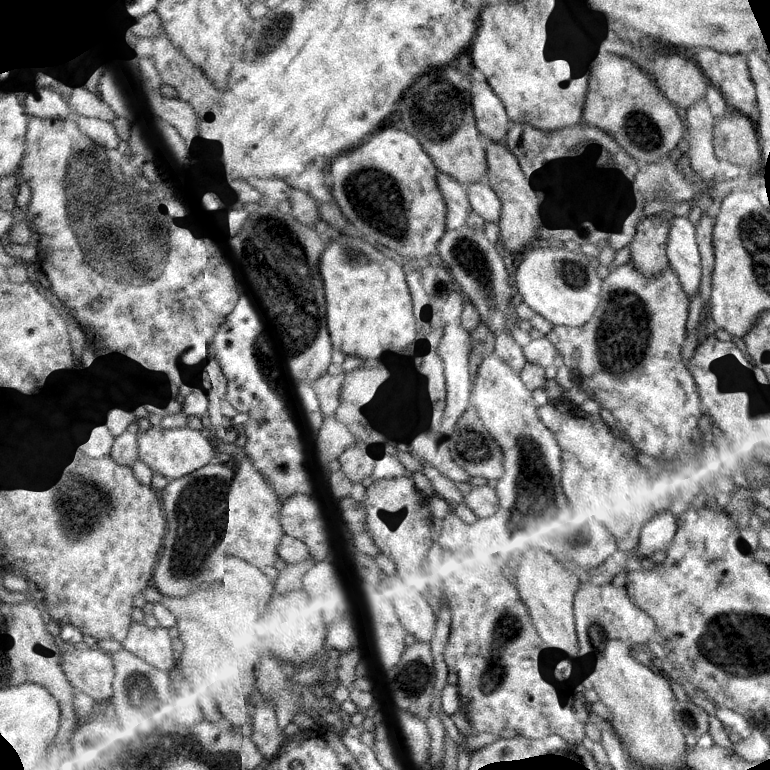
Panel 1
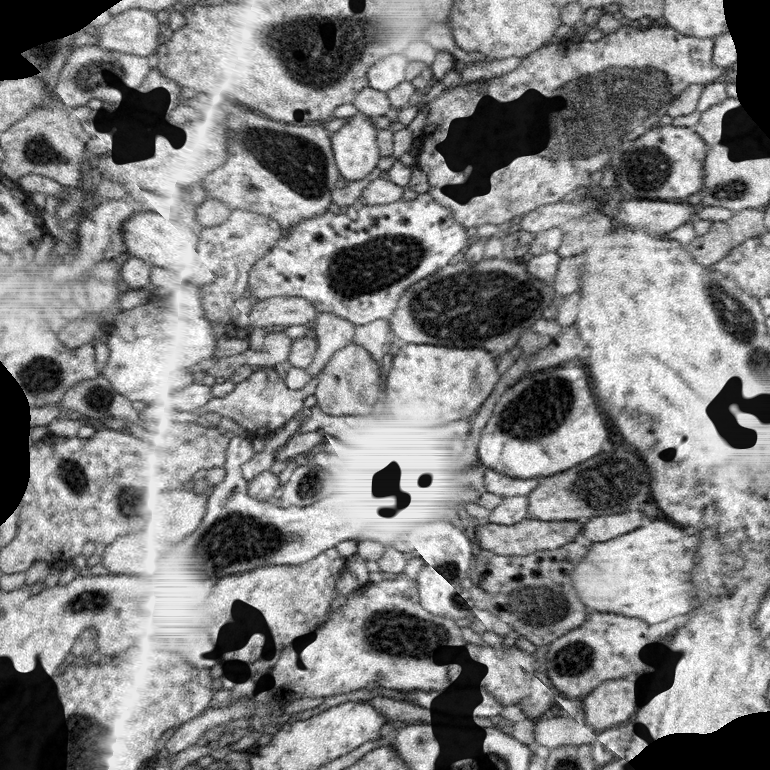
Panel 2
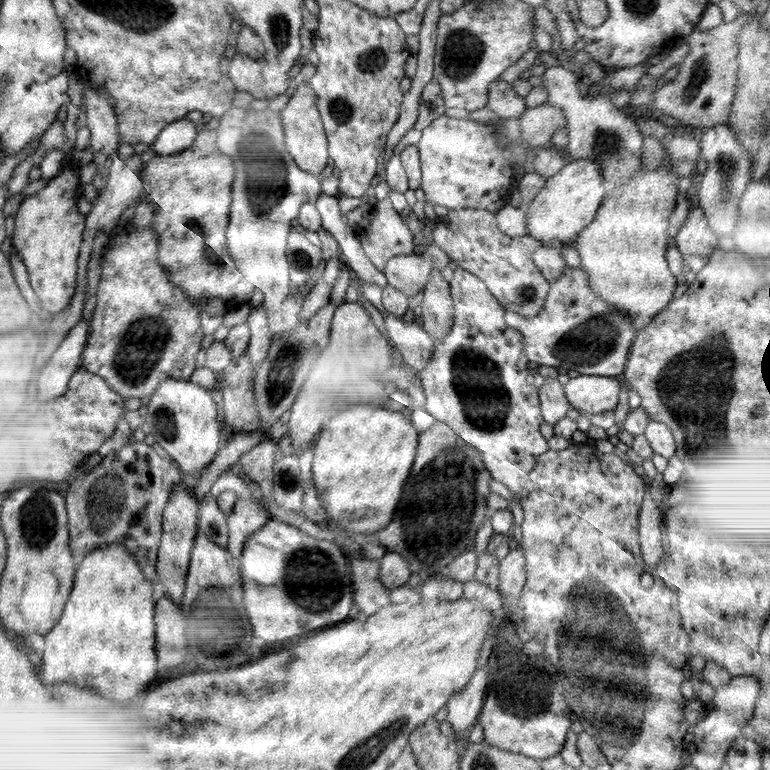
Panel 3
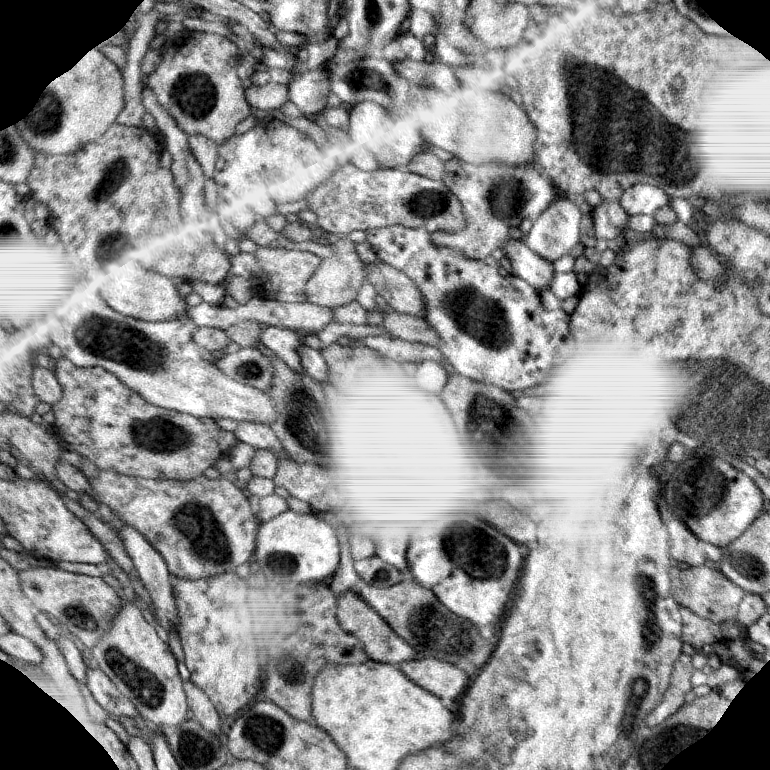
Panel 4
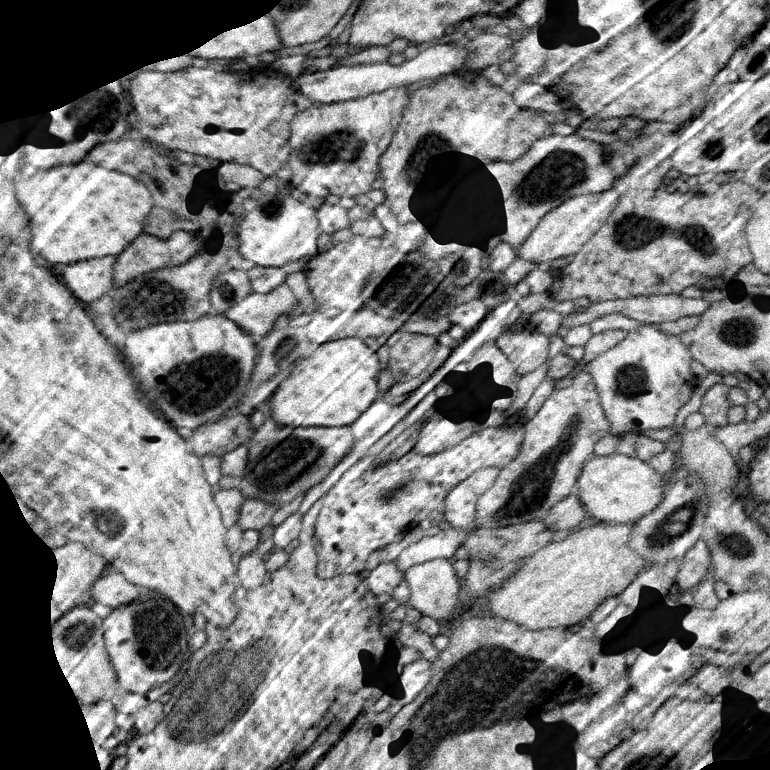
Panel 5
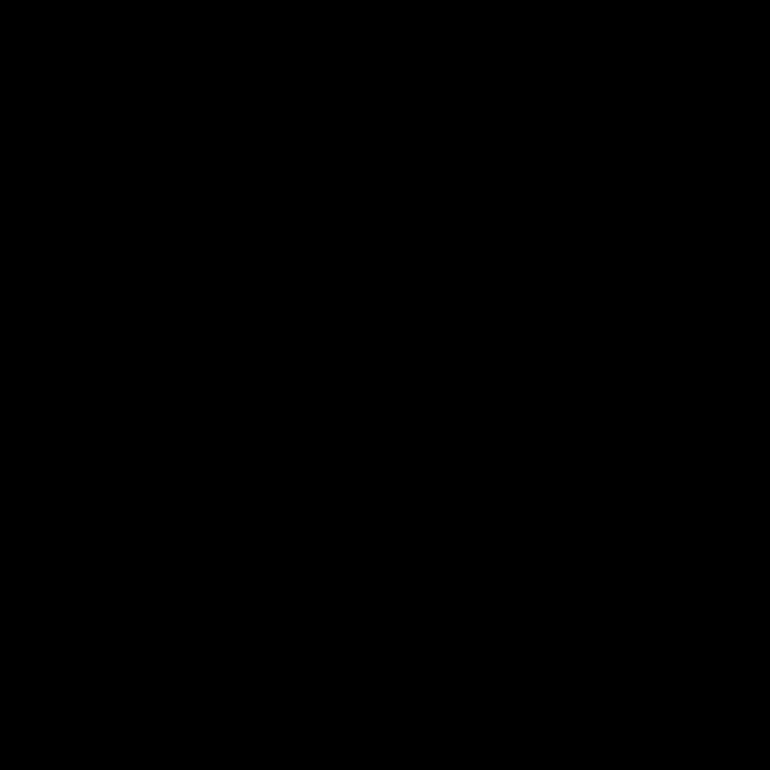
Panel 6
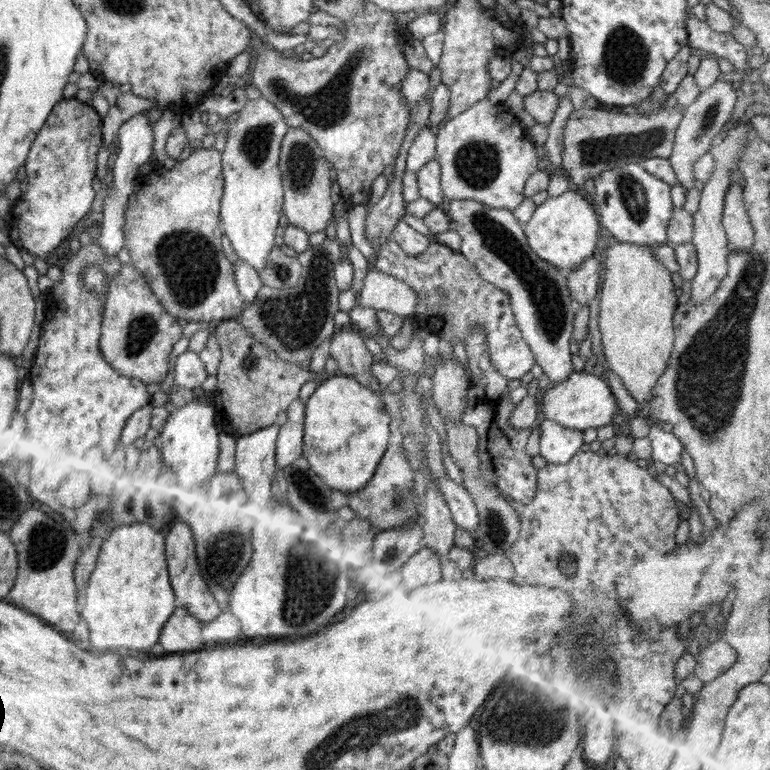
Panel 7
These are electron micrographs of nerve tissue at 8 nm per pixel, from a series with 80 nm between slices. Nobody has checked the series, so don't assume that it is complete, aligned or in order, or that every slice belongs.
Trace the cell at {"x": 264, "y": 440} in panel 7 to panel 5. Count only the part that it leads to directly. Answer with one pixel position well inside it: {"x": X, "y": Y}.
{"x": 255, "y": 315}

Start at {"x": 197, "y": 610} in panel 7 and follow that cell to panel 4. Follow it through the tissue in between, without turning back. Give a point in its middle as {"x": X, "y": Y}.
{"x": 383, "y": 646}

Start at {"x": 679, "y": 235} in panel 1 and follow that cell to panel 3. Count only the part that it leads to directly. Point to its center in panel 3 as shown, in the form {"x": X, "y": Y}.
{"x": 64, "y": 363}

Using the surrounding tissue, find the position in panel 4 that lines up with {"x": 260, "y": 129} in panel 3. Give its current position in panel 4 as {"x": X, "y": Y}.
{"x": 85, "y": 320}

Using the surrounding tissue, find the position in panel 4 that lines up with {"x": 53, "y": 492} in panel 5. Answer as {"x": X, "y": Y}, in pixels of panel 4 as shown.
{"x": 654, "y": 642}

